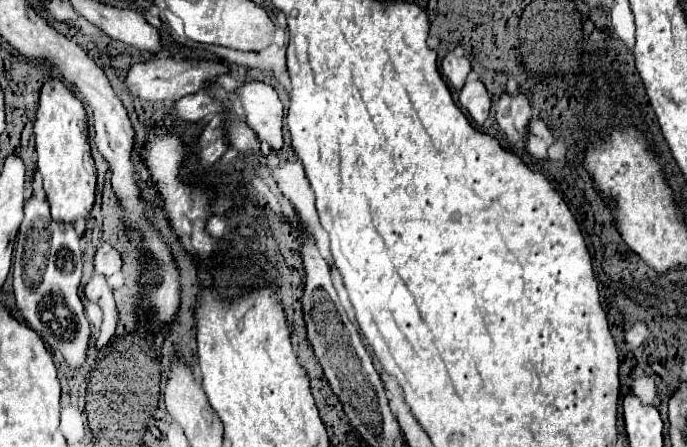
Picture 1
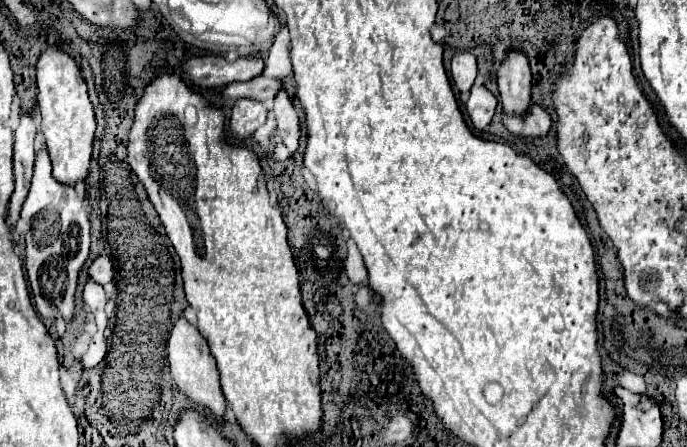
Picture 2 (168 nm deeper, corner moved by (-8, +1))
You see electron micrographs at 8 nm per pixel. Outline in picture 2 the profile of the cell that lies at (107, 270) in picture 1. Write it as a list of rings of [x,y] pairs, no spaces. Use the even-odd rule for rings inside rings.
[[[107,254],[99,256],[99,258],[91,264],[91,268],[89,268],[89,276],[91,276],[91,280],[95,280],[95,282],[99,282],[99,284],[113,282],[113,278],[115,278],[113,260],[111,260]]]

